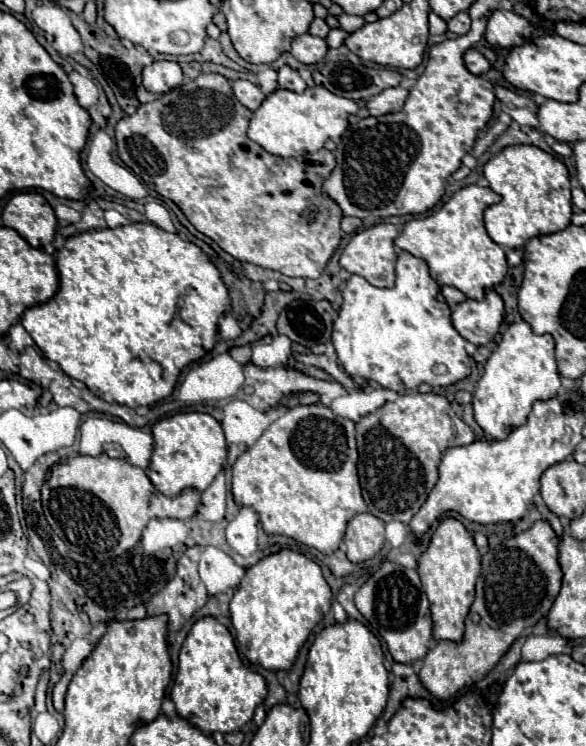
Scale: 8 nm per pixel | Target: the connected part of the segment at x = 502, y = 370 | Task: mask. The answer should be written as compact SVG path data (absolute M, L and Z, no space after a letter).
M526 322L508 326L498 348L484 364L484 374L476 382L472 398L474 420L484 430L484 434L492 436L494 440L504 440L514 428L526 422L536 400L556 398L560 390L560 374L556 370L554 348L556 344L550 334L532 334Z

